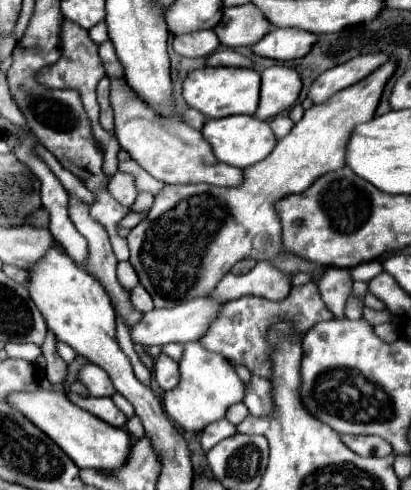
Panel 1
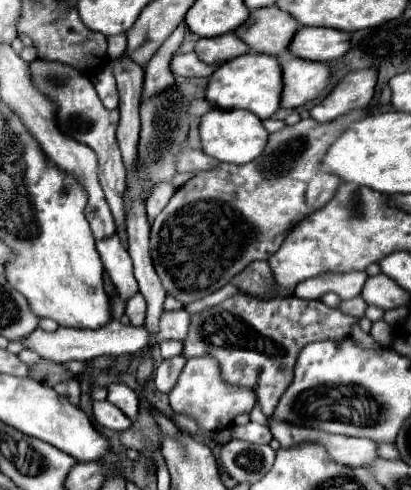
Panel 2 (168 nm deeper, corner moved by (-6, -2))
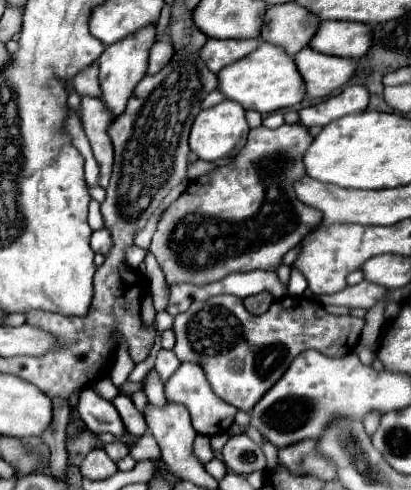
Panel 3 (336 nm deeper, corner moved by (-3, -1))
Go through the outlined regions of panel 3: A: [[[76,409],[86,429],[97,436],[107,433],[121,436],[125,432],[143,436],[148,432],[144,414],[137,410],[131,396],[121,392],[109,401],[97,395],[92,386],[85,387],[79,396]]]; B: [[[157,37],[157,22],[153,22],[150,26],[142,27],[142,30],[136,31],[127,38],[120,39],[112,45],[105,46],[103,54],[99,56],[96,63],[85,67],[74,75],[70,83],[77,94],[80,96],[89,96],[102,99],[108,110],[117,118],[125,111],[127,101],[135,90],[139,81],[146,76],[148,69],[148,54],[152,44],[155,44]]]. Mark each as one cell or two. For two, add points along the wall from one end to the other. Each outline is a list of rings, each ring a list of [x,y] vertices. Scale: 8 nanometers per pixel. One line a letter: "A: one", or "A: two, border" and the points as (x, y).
A: two, border (112, 401), (119, 416), (126, 431)
B: two, border (98, 62), (98, 81), (102, 98)

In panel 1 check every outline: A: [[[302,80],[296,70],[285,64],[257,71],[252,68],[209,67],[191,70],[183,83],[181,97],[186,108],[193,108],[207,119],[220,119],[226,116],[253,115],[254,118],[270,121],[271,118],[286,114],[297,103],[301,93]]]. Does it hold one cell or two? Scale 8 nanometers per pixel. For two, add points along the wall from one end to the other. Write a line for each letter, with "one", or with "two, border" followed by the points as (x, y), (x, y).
A: two, border (260, 72), (258, 100), (253, 115)

